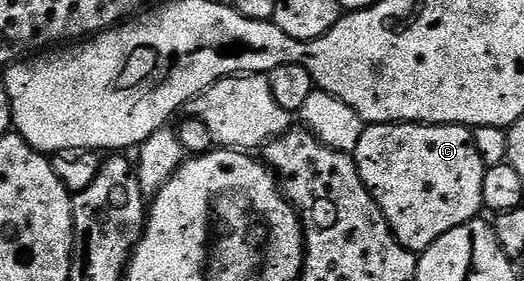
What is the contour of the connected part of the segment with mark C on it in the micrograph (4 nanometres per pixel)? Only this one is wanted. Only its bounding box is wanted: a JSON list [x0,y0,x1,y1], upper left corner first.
[353,124,486,254]

